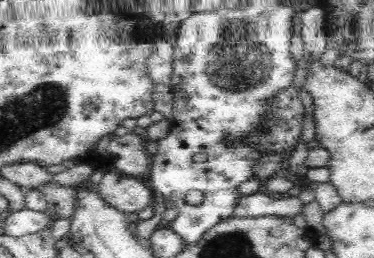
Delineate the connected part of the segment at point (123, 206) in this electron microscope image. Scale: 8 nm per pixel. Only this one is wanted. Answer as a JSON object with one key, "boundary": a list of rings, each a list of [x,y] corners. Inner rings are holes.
{"boundary":[[[107,173],[98,183],[98,194],[107,205],[124,214],[139,213],[153,199],[153,190],[142,179]]]}

